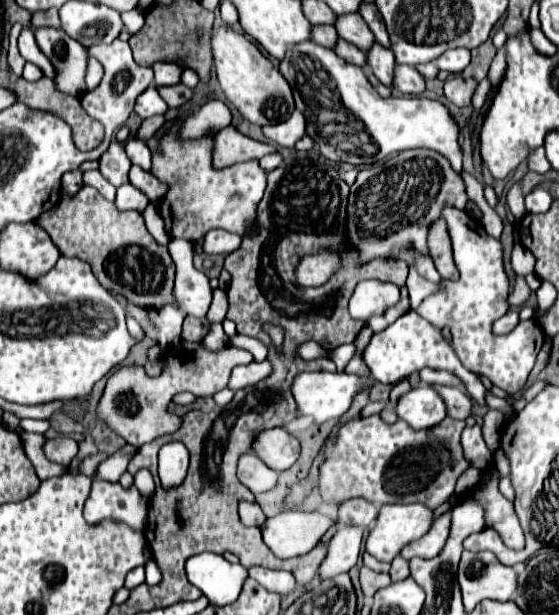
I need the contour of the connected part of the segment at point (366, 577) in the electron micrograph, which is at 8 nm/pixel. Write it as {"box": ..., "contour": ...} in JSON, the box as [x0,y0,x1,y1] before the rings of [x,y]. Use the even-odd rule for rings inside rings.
{"box":[361,568,391,598],"contour":[[[361,568],[361,586],[363,586],[363,592],[365,592],[365,598],[373,598],[373,594],[377,590],[381,590],[383,586],[389,586],[391,584],[391,576],[389,574],[377,574],[369,568]]]}

